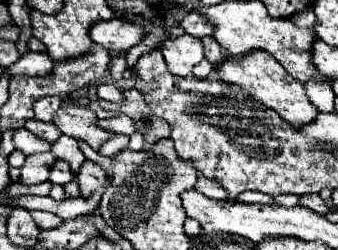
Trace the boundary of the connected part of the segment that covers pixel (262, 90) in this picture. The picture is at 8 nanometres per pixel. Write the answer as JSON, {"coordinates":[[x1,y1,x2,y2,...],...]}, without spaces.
{"coordinates":[[252,52,250,56,236,56,236,58,226,58,222,62,222,66,218,66,218,74,226,84,236,84,242,90,246,90,254,100,262,102,264,106,272,108,274,112,278,112,278,116,282,120,286,120,288,124,292,124,294,128,302,128,310,122,316,120,318,110,316,106,308,100,304,86,294,80,284,66,268,52]]}

